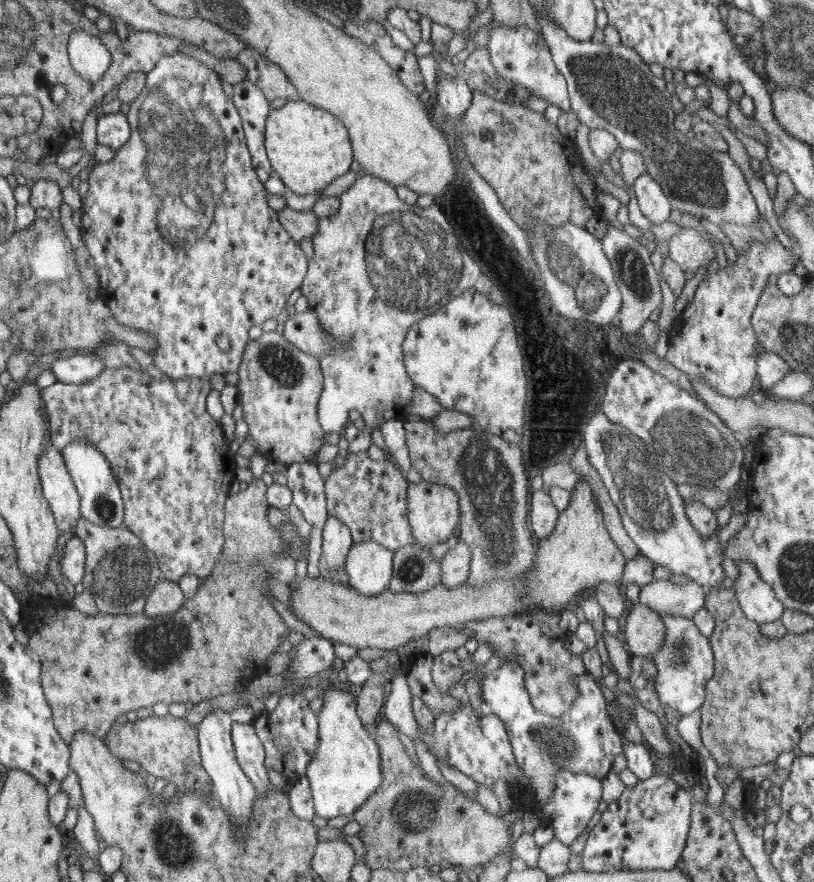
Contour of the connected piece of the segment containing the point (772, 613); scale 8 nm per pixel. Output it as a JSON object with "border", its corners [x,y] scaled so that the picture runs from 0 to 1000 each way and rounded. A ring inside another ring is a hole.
{"border":[[[903,637],[907,643],[907,655],[900,669],[914,696],[931,707],[948,705],[959,701],[962,685],[953,679],[946,662],[934,658],[929,643],[921,637]]]}

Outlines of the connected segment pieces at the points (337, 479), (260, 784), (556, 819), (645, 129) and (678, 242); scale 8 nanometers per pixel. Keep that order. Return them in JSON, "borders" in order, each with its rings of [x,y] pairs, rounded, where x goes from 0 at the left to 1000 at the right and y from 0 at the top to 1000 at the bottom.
{"borders":[[[[445,511],[430,516],[416,532],[398,542],[402,585],[410,585],[428,596],[434,616],[461,613],[482,625],[509,616],[499,587],[501,541],[483,531],[455,520],[450,511]]],[[[289,819],[285,824],[285,839],[292,865],[313,890],[314,899],[324,905],[327,896],[332,891],[327,870],[327,846],[318,838],[318,833],[308,820]]],[[[689,871],[682,882],[682,893],[677,895],[670,909],[658,908],[658,904],[656,905],[654,916],[665,921],[668,931],[678,933],[679,942],[686,952],[700,959],[726,932],[726,927],[737,912],[737,905],[741,905],[740,887],[732,884],[732,881]]],[[[667,10],[657,11],[660,23],[663,27],[663,32],[667,39],[667,43],[672,48],[672,52],[677,58],[677,63],[681,66],[682,74],[686,75],[686,79],[697,91],[697,104],[701,111],[701,125],[708,129],[713,139],[720,141],[725,146],[742,146],[751,150],[757,159],[760,160],[762,166],[767,170],[784,171],[791,179],[791,186],[795,187],[795,196],[803,201],[806,205],[814,212],[814,217],[819,219],[819,222],[826,222],[826,236],[828,238],[840,238],[840,240],[848,240],[850,244],[856,244],[857,247],[865,246],[872,252],[880,255],[888,256],[891,253],[902,253],[904,255],[921,255],[928,254],[932,249],[931,235],[929,235],[929,228],[921,214],[919,214],[919,207],[914,202],[912,193],[904,188],[904,184],[894,177],[894,172],[878,171],[870,168],[864,161],[857,158],[848,158],[835,150],[835,145],[830,145],[830,104],[828,103],[828,93],[826,91],[816,91],[816,86],[806,86],[806,82],[801,82],[801,73],[795,73],[794,68],[776,54],[768,51],[757,51],[752,53],[752,50],[743,49],[727,49],[727,48],[713,48],[698,42],[697,34],[693,34],[692,29],[682,26],[681,18],[672,18]]],[[[838,256],[839,261],[829,264],[818,281],[822,285],[822,291],[832,297],[839,307],[857,306],[864,299],[872,299],[877,291],[877,281],[864,269],[860,270],[857,262],[848,257]]]]}

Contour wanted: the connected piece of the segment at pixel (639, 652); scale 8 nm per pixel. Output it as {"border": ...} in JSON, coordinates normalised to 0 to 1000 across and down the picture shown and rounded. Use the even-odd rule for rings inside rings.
{"border":[[[781,683],[769,701],[765,735],[781,744],[801,744],[819,724],[819,709],[810,694]]]}

